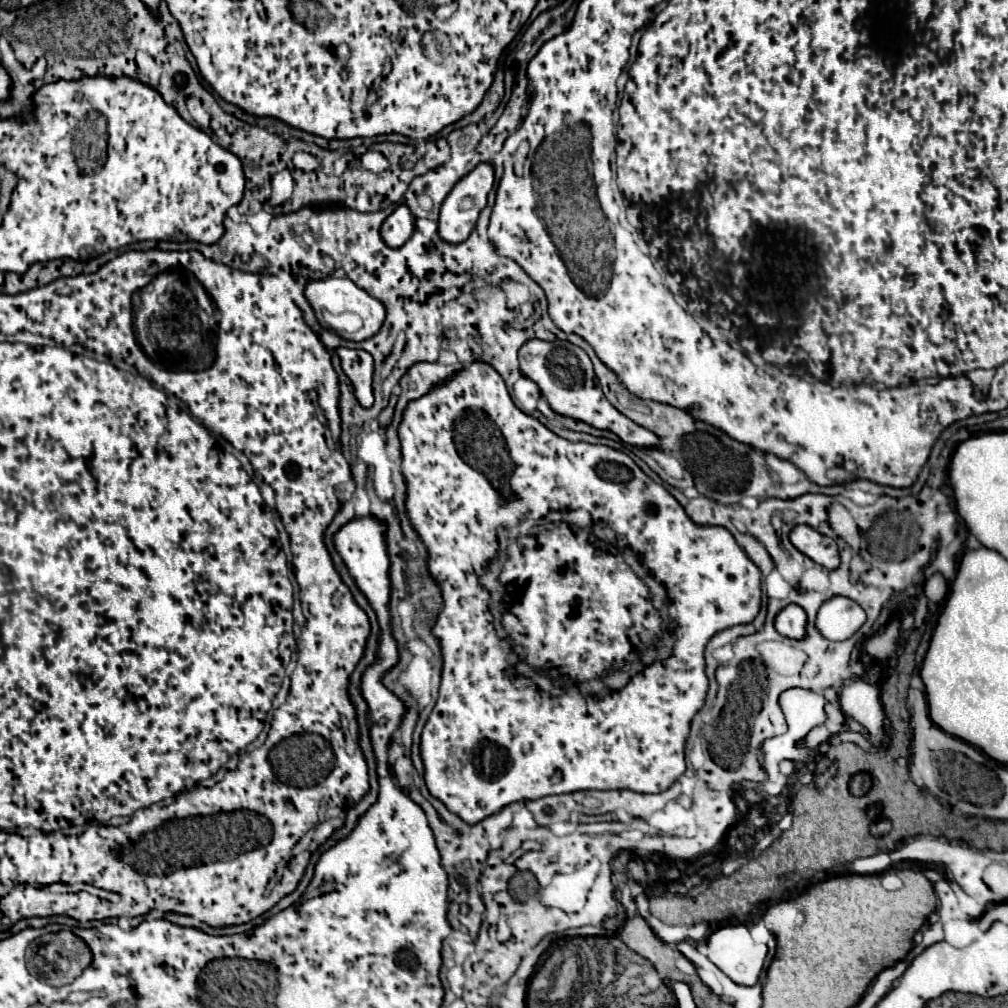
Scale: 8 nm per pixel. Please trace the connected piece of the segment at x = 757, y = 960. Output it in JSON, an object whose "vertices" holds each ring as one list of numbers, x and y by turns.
{"vertices":[[744,925,716,929,708,941,708,959,738,985,754,985,762,971,766,951,752,941]]}

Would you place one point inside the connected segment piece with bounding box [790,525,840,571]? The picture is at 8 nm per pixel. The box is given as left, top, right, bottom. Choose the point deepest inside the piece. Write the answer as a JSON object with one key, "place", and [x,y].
{"place":[818,547]}

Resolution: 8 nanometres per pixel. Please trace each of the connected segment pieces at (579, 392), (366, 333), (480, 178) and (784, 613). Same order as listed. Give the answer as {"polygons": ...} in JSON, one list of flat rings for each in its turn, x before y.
{"polygons":[[[530,339,520,347,518,359,520,359,520,371,540,387,542,395,546,397,546,401,550,403,550,407,556,413,578,419,578,421,586,421,598,429,610,429,624,443,644,447,644,449,658,447,660,439,652,431,630,421,626,415,616,411,616,407,604,397,604,393,596,381,592,361,580,347,572,345,570,341,560,341,560,339,556,339,552,343,540,341,540,339]],[[330,275,330,277,320,279,320,281,310,281,310,283,306,285,306,299,308,299,308,303,312,305,316,317,322,315,322,309,326,309,326,311,330,311,330,313,350,311,350,313,360,315,362,321,364,321,364,325,362,325,362,329,356,331,354,335,346,335,346,337,344,337,344,339,350,339,350,341,364,341,364,339,376,335,376,333,380,331,382,323,384,323,384,305,382,305,378,299,374,299,372,295,368,295,364,289,356,287,348,277,338,279,338,277,332,277,332,275]],[[480,163,474,171,464,175,454,185,454,189,448,193,448,197,444,199,444,203,440,207,438,235,442,237,442,241,446,241,446,243,462,243,462,241,466,241,466,237,476,227,480,211,486,207,486,195,490,193,492,185,494,185,494,171,492,171,492,165,488,165,488,163]],[[798,605,784,607,776,617,776,631,788,639,806,637,806,611]]]}

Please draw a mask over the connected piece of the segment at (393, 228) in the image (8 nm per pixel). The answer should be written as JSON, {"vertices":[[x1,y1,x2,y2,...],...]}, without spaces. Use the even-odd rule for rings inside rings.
{"vertices":[[398,205,380,227,384,243,392,249,402,247,412,237,412,233,414,233,414,215,406,205]]}

